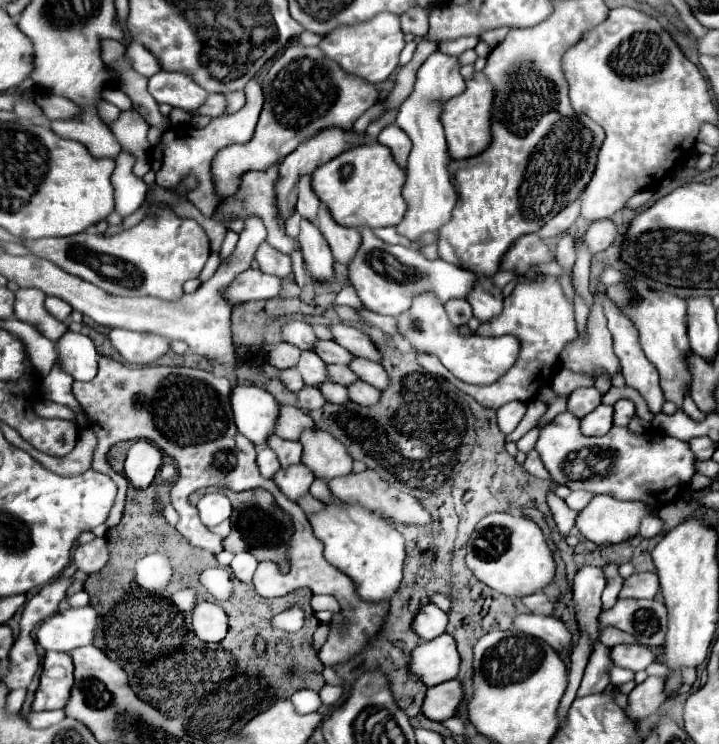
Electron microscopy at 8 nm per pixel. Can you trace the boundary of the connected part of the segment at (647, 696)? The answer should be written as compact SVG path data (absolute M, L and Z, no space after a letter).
M648 677L644 683L636 685L628 695L628 705L624 709L626 717L632 723L640 723L642 719L654 715L660 705L666 701L664 695L664 679L662 677Z

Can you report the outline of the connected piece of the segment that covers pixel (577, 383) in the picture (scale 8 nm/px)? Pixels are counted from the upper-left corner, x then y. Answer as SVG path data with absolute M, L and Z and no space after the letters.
M560 367L552 379L552 389L556 395L570 395L574 389L580 387L594 387L594 377L586 373L576 373L566 367Z

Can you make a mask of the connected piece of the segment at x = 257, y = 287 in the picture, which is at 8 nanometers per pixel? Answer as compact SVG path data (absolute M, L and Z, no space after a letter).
M248 269L224 291L230 305L252 301L252 299L272 299L282 291L282 279L276 275L266 275L260 269Z

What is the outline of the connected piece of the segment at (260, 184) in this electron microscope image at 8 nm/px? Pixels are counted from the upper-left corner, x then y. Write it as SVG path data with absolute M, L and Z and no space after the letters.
M274 163L270 165L266 171L248 171L242 175L242 187L238 189L236 195L232 195L230 199L222 201L220 207L216 209L216 219L228 227L228 219L246 219L250 215L256 215L264 221L266 229L268 229L268 237L266 237L266 243L270 243L274 249L278 249L280 253L290 253L294 249L294 241L290 237L286 237L284 233L284 223L282 223L282 217L278 213L278 205L276 205L276 181L278 181L278 167L280 163Z

